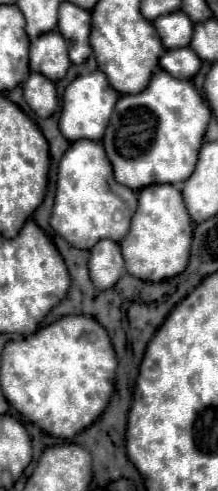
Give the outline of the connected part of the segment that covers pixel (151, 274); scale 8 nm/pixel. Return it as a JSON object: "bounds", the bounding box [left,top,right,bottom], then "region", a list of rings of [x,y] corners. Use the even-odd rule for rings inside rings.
{"bounds":[119,184,193,282],"region":[[[169,184],[147,186],[139,192],[139,208],[131,218],[131,230],[119,244],[127,272],[147,282],[161,282],[181,274],[189,262],[191,234],[193,222],[185,210],[181,192]]]}

